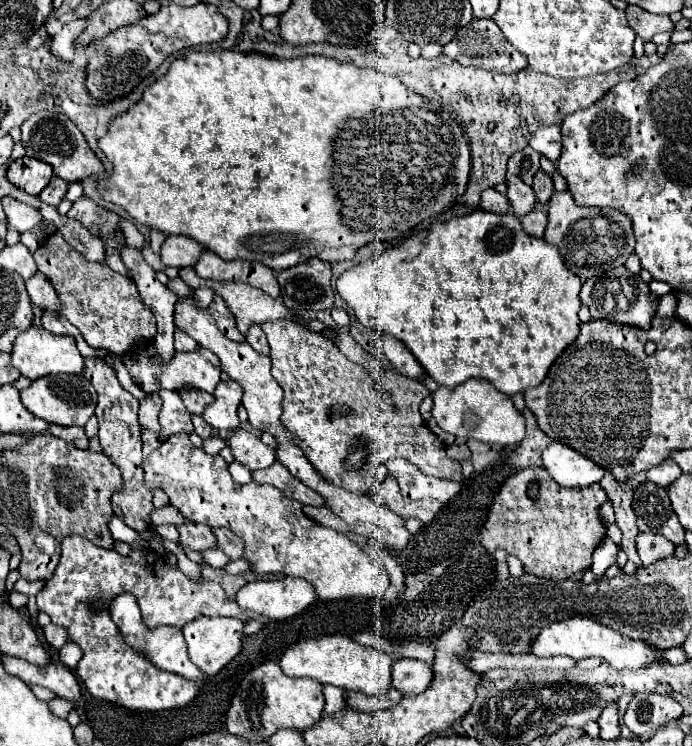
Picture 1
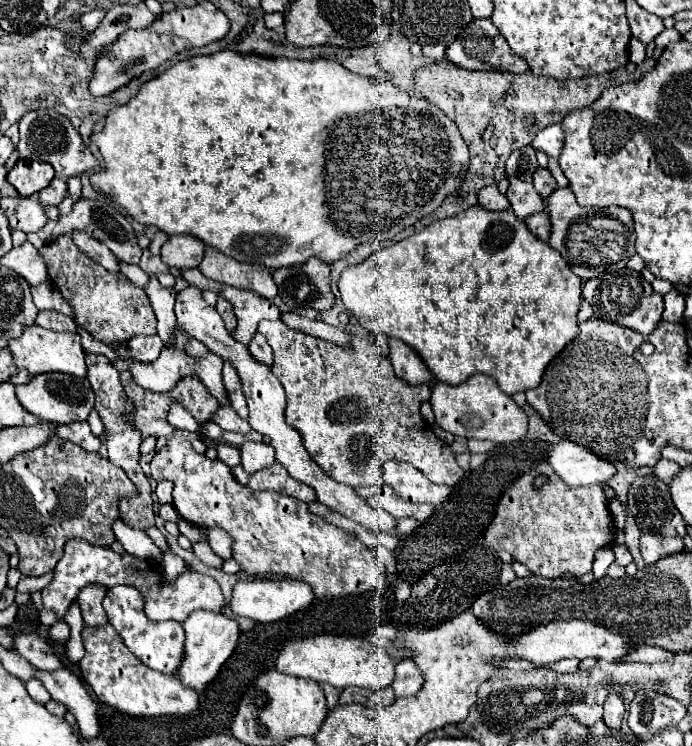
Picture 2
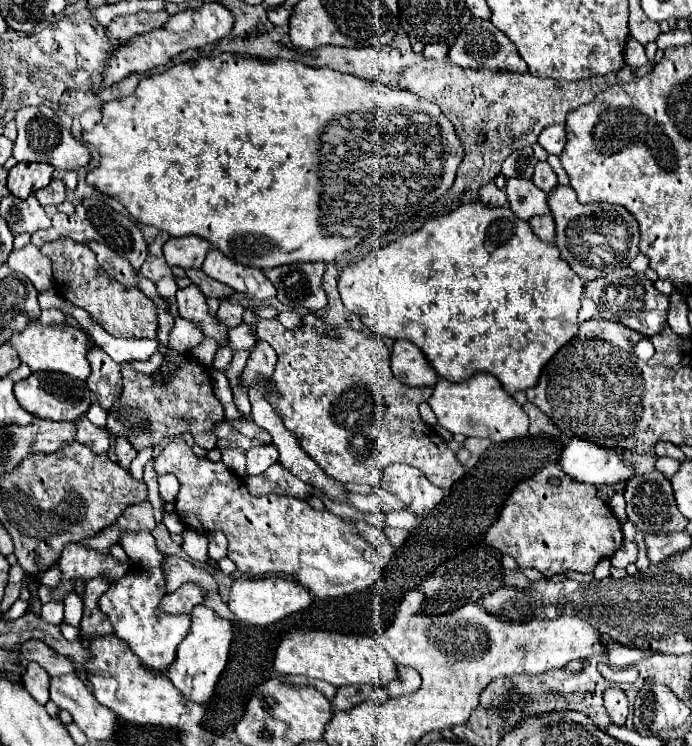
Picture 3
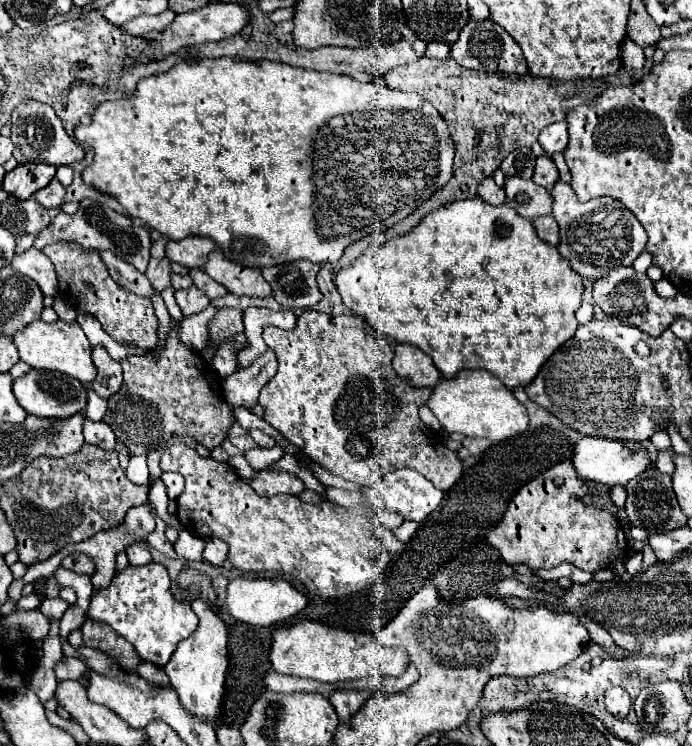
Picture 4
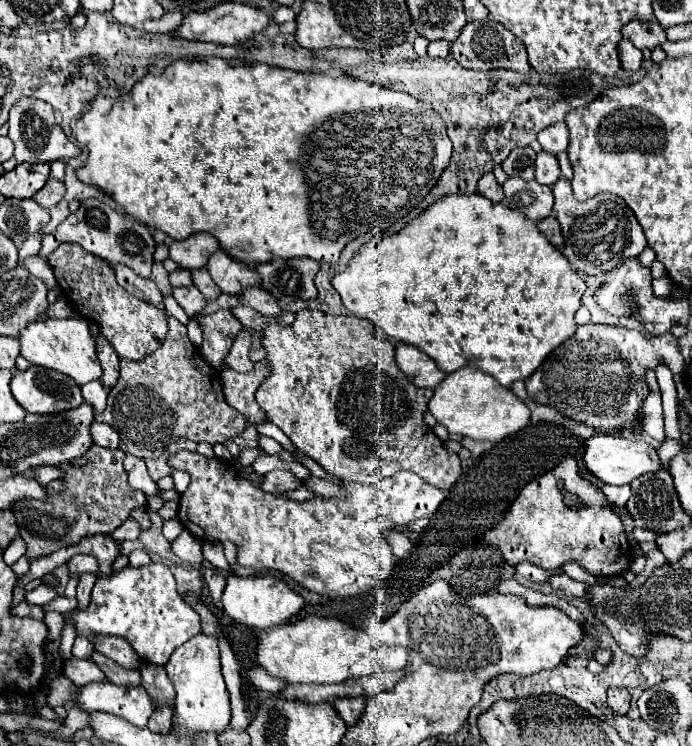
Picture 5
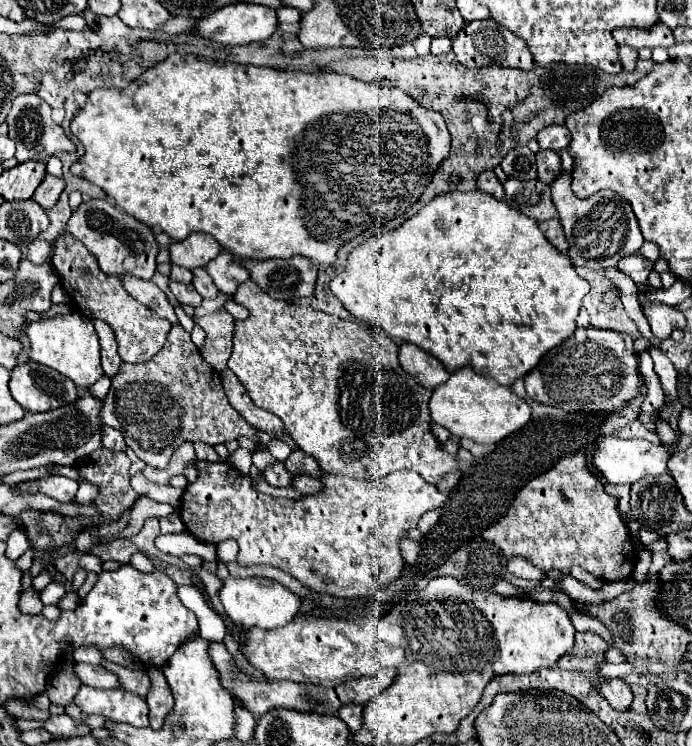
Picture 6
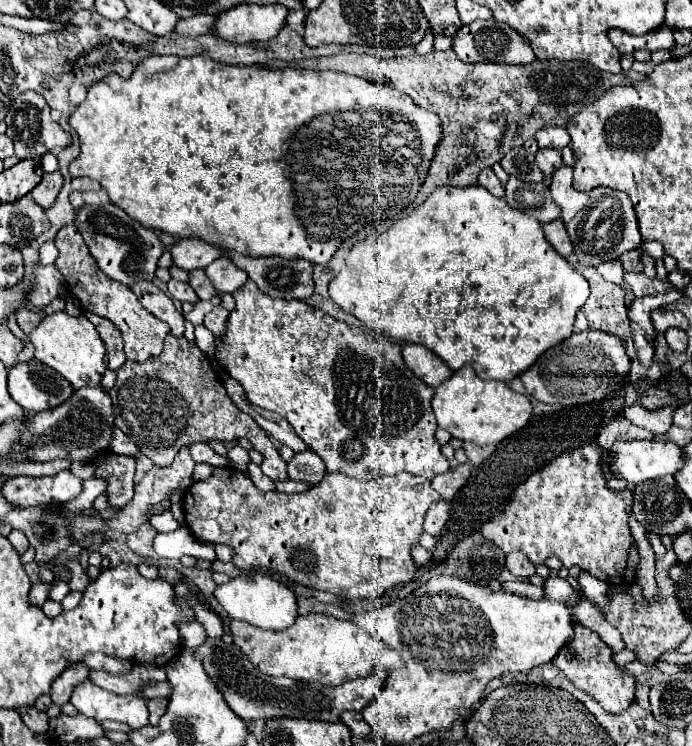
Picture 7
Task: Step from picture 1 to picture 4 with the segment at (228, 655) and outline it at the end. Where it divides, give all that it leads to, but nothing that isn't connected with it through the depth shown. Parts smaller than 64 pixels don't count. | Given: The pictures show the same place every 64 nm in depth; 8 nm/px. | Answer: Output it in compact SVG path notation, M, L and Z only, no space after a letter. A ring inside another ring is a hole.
M202 600L192 602L192 610L200 618L198 630L194 636L182 640L178 648L174 650L170 662L164 666L172 688L178 692L180 704L186 712L196 716L198 720L216 724L222 716L222 702L226 694L226 626L216 616L214 610L210 610L208 604L202 604Z

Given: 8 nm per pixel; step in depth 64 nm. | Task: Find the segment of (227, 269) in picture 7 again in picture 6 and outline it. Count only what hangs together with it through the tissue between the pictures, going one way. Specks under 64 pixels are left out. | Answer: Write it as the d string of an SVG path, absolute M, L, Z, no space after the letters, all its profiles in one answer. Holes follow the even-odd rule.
M220 252L216 260L206 266L206 272L212 276L216 288L228 296L232 296L238 286L250 278L248 270L230 252Z

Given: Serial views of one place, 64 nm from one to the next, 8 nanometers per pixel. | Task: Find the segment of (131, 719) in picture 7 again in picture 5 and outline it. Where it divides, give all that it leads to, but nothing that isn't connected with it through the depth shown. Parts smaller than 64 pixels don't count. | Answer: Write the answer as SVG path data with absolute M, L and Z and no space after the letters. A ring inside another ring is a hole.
M112 682L82 686L78 702L86 712L108 712L140 728L148 724L148 718L154 712L154 704L142 686L128 688Z

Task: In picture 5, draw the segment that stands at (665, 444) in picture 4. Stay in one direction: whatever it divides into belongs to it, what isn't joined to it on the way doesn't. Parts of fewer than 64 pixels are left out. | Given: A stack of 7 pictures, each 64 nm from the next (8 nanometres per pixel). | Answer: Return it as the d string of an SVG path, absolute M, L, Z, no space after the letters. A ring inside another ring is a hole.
M646 370L646 384L648 384L648 396L640 408L640 422L642 428L648 436L652 436L654 440L664 440L664 418L662 418L662 392L658 388L658 380L654 370Z

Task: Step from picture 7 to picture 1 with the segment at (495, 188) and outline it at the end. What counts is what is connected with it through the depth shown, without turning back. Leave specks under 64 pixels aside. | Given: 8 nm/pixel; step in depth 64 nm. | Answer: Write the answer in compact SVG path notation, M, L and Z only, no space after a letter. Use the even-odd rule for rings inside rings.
M486 188L482 192L480 208L488 210L488 212L496 212L496 214L506 214L510 210L510 202L508 202L508 198L504 194L496 192L494 188Z

